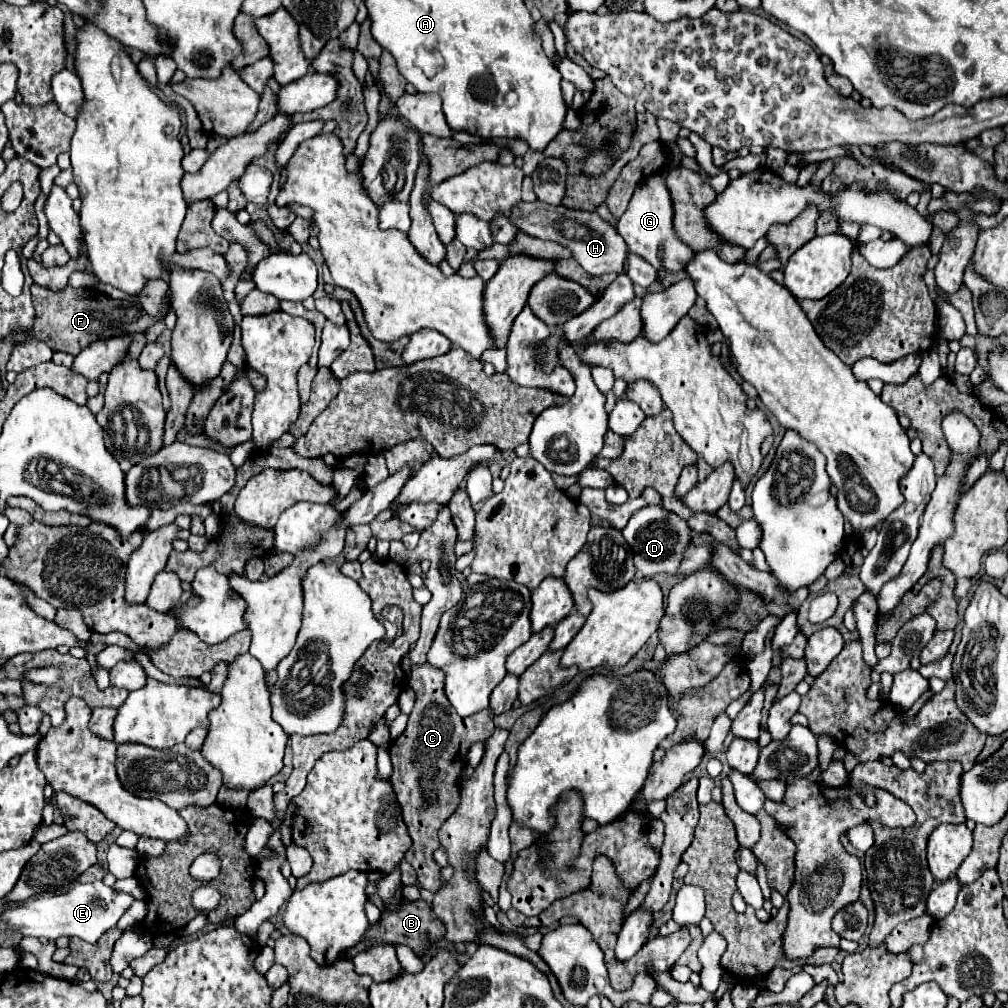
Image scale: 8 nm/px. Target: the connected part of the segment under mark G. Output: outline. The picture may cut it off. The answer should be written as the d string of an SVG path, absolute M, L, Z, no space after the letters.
M654 175L654 177L642 179L638 183L638 187L628 203L628 209L620 217L616 229L622 235L622 239L626 241L628 251L642 257L652 267L656 267L656 269L662 267L670 272L684 271L682 269L684 263L688 263L692 259L692 249L678 239L676 231L672 227L672 217L674 217L674 209L672 209L668 187L660 175Z

